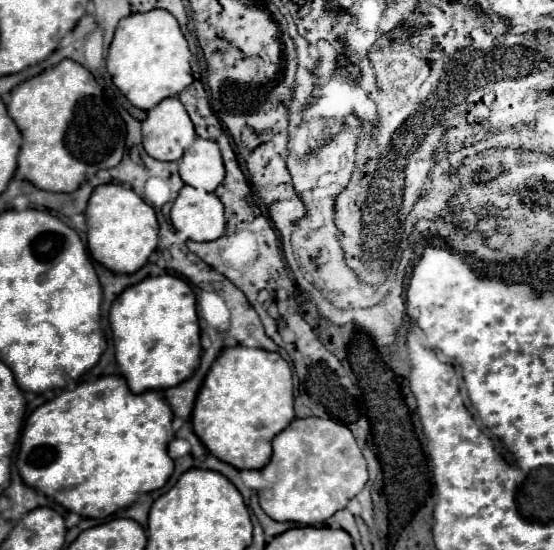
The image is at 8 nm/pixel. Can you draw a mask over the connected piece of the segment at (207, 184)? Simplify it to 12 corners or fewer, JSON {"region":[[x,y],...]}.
{"region":[[196,139],[178,161],[186,185],[214,191],[224,179],[216,141]]}

